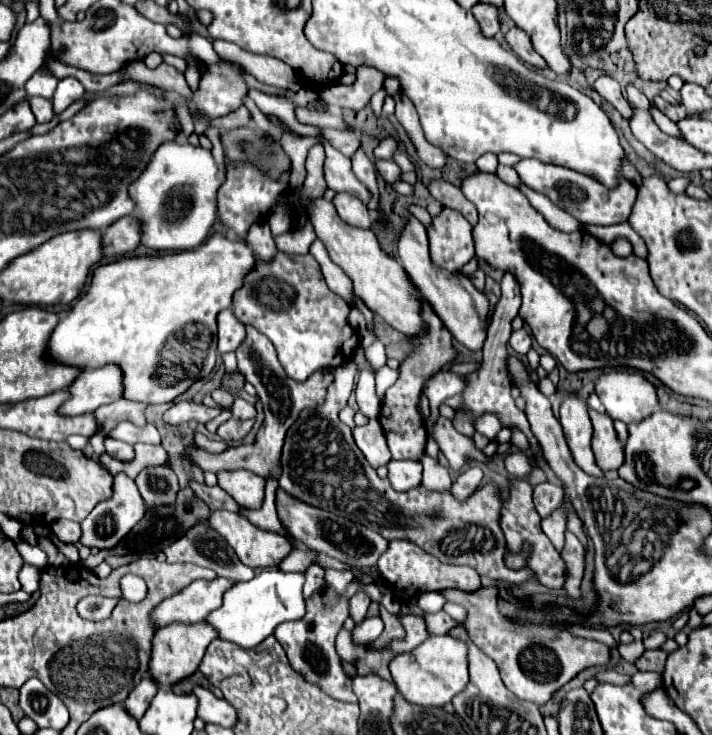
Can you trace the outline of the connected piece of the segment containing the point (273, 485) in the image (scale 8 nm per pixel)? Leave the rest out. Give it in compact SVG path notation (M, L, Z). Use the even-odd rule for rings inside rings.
M267 477L267 485L265 485L265 501L263 507L253 511L253 509L239 509L239 515L243 515L247 521L251 521L255 527L263 529L263 531L271 531L277 535L283 535L293 549L301 549L301 551L309 551L309 547L305 547L303 543L295 541L293 535L287 535L287 531L281 527L281 523L277 521L277 511L275 511L275 491L277 491L277 479L275 477Z

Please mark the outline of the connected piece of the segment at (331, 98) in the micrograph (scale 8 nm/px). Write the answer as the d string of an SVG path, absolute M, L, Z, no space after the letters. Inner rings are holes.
M359 67L357 81L351 87L343 87L343 91L329 91L329 87L321 87L319 97L327 105L359 111L369 103L371 95L383 87L383 81L385 81L385 75L381 75L377 69L373 71L371 67L363 67L363 69Z

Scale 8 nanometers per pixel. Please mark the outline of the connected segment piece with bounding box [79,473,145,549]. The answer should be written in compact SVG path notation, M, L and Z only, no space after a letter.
M125 473L115 475L115 485L113 485L113 497L107 501L101 501L79 525L81 525L81 539L79 543L89 547L89 549L113 549L133 527L135 523L145 515L145 503L141 493L137 491L137 485L131 477Z

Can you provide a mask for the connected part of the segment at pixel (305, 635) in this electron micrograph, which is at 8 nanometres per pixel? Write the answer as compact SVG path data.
M353 583L345 597L341 597L341 601L321 601L319 597L323 595L323 591L317 591L313 599L307 601L307 613L303 619L293 621L293 623L283 623L275 629L275 637L281 643L281 647L285 649L291 667L299 673L305 675L305 679L313 685L319 685L323 693L327 693L329 697L337 699L337 701L345 701L345 703L355 703L357 697L351 689L353 679L345 673L343 665L341 665L341 657L335 651L335 637L339 633L339 629L343 627L345 619L349 617L349 607L347 607L347 599L357 591L357 585Z

